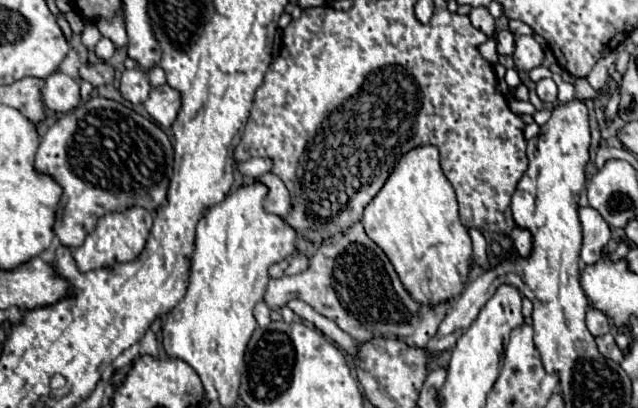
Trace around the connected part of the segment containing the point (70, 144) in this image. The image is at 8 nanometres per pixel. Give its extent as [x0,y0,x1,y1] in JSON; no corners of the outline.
[35,97,173,249]

